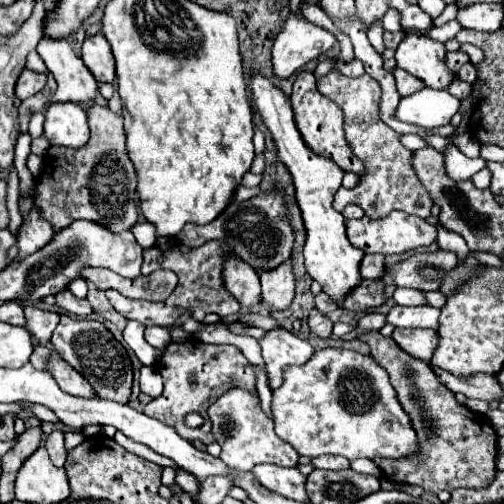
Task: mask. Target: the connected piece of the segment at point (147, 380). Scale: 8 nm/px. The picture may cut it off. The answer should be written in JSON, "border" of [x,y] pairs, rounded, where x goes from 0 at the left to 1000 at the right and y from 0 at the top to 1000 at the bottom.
{"border":[[[282,726],[278,730],[278,774],[298,790],[321,782],[321,746],[310,726]]]}

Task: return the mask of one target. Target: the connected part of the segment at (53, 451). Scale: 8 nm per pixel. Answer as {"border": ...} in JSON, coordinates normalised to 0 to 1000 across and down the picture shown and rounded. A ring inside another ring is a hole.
{"border":[[[107,853],[95,869],[91,869],[91,889],[95,889],[95,901],[99,901],[99,913],[107,925],[127,925],[131,917],[131,905],[135,905],[135,893],[127,885],[127,857],[123,853]]]}

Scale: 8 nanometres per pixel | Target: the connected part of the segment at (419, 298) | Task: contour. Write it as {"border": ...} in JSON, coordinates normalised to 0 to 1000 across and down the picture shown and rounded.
{"border":[[[786,571],[778,583],[778,595],[794,607],[841,603],[841,587],[833,583],[833,575],[817,575],[817,571]]]}

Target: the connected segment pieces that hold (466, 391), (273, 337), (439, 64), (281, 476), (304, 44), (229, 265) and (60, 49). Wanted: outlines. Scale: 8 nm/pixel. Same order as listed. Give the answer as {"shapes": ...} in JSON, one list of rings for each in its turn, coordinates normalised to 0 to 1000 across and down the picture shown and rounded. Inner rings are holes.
{"shapes":[[[[853,722],[853,730],[861,734],[861,742],[869,746],[869,754],[897,778],[917,778],[925,790],[944,790],[944,794],[984,794],[996,790],[996,774],[992,762],[984,754],[984,746],[972,742],[940,742],[940,746],[905,746],[889,734],[877,734],[861,722]]],[[[560,647],[528,659],[512,675],[512,683],[520,690],[520,710],[524,710],[524,726],[528,726],[540,774],[560,762],[563,726],[603,722],[623,702],[623,690],[607,675],[591,671],[587,663],[571,659]]],[[[806,63],[786,95],[786,131],[841,159],[853,175],[889,175],[901,147],[881,131],[885,95],[877,83],[845,75],[825,63]]],[[[512,921],[500,929],[500,940],[536,976],[591,992],[591,996],[607,996],[607,972],[603,972],[607,944],[595,940],[591,929]]],[[[591,12],[575,24],[540,91],[540,123],[548,151],[579,151],[607,123],[651,103],[667,83],[671,79],[659,63],[611,44],[599,12]]],[[[444,508],[440,524],[440,556],[448,563],[448,575],[488,607],[500,607],[516,595],[516,552],[512,544],[480,520],[472,508]]],[[[83,75],[71,99],[115,163],[103,202],[147,202],[163,210],[190,206],[198,163],[167,131],[159,111],[151,111],[131,79]]]]}

